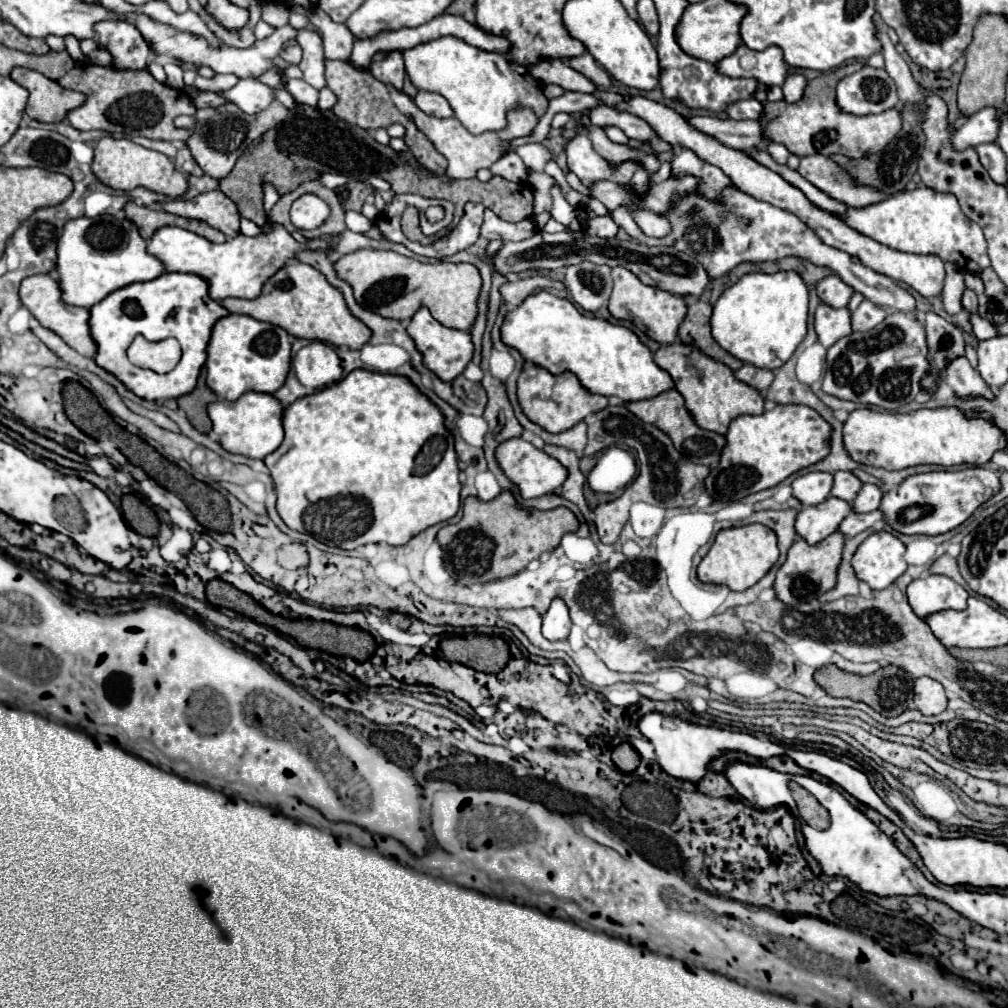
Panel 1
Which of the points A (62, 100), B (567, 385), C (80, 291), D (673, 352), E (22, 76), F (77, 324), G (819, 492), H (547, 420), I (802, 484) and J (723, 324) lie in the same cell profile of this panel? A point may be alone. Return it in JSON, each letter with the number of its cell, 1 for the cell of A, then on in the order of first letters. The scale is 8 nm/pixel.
{"A":1,"B":2,"C":3,"D":4,"E":1,"F":5,"G":6,"H":2,"I":6,"J":7}

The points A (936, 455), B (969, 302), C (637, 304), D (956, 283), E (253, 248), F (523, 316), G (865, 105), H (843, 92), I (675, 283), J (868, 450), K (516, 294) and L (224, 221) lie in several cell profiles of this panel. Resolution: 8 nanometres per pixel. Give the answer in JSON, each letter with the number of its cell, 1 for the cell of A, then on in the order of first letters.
{"A":1,"B":2,"C":3,"D":4,"E":5,"F":6,"G":7,"H":7,"I":8,"J":1,"K":9,"L":10}

